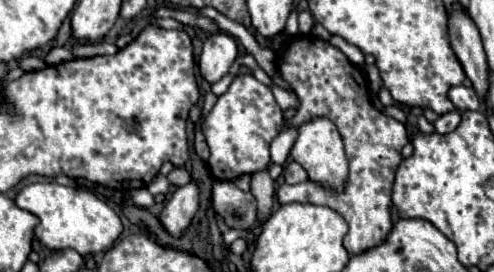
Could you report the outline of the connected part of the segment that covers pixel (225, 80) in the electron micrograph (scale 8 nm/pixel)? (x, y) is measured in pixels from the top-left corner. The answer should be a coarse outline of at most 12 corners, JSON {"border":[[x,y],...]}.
{"border":[[236,59],[229,73],[212,84],[211,91],[217,96],[224,94],[240,67]]}

